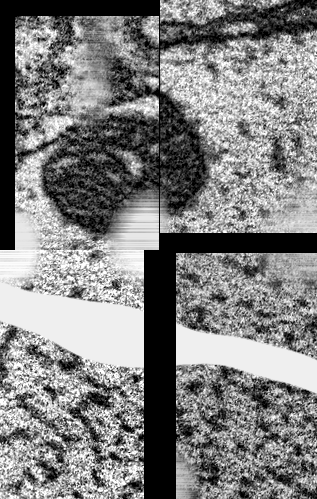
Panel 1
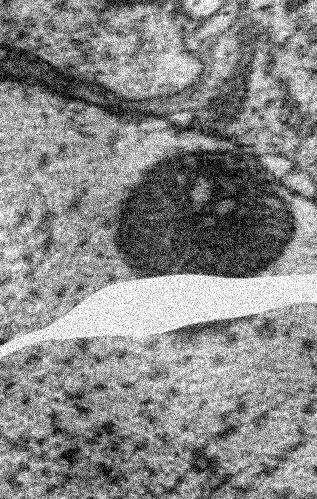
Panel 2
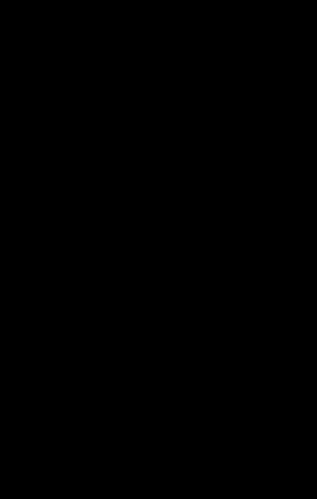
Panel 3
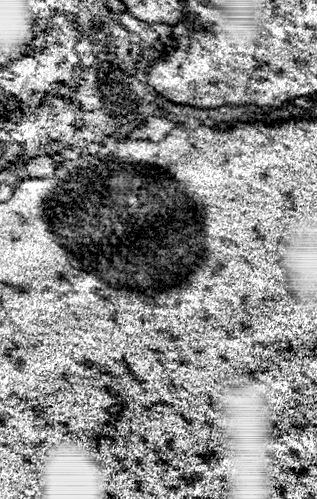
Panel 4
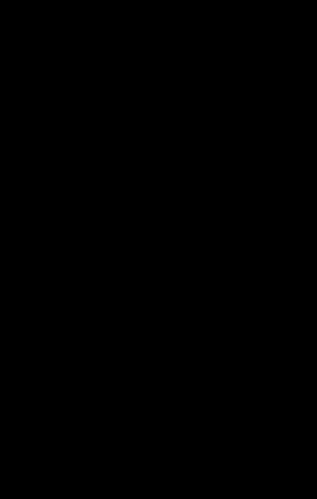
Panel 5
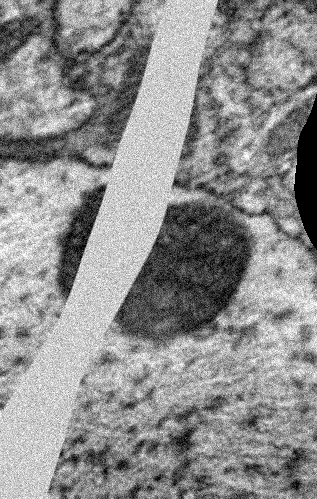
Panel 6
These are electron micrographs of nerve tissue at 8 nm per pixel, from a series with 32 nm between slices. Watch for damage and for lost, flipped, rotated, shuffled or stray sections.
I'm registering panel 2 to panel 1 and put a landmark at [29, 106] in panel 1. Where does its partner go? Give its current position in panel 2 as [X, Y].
[310, 145]

